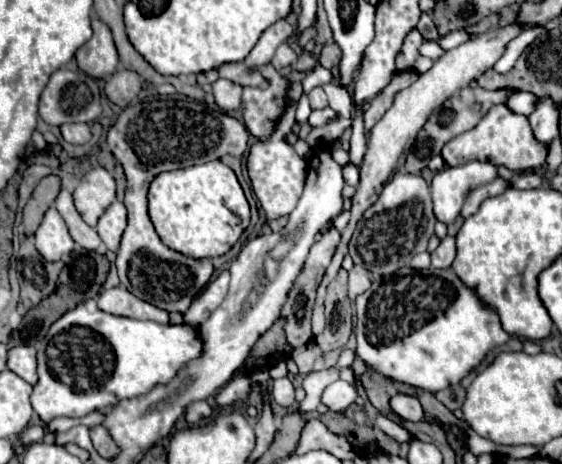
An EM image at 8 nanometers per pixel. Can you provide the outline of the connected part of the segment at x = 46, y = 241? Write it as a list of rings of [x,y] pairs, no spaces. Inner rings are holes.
[[[55,207],[47,209],[43,223],[35,231],[35,247],[45,261],[59,261],[63,255],[73,251],[75,243]]]

